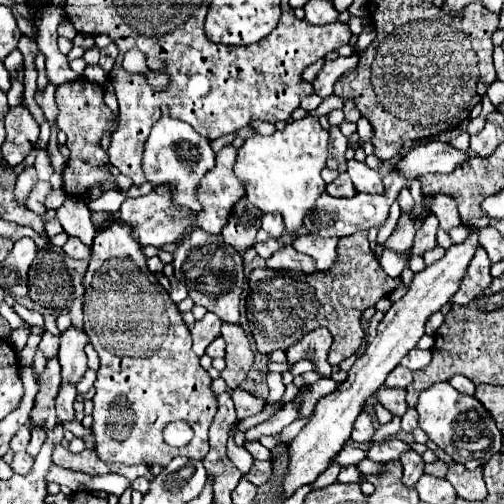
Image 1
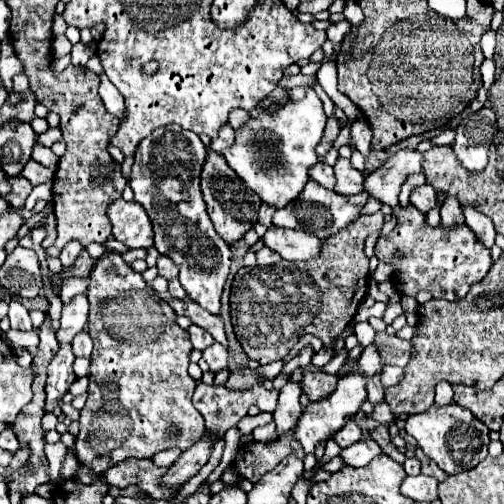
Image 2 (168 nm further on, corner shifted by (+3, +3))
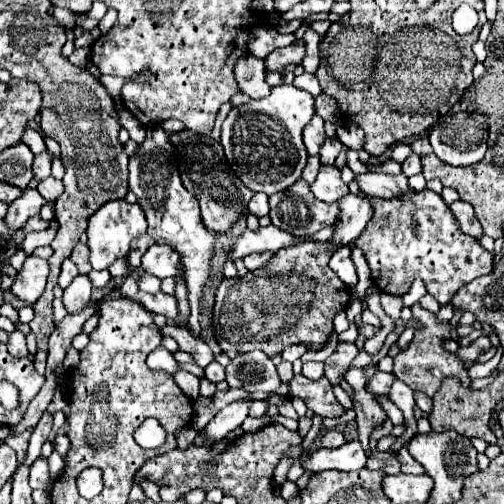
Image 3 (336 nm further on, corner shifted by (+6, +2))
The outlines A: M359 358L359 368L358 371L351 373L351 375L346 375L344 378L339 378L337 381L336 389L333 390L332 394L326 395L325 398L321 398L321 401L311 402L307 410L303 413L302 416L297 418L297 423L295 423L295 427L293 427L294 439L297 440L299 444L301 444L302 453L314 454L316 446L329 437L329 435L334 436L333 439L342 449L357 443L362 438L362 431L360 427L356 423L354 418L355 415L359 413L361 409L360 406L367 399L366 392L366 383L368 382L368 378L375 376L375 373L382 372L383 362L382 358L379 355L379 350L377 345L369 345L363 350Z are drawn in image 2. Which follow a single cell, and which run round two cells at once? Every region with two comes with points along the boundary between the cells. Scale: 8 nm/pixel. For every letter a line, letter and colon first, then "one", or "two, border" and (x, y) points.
A: two, border (353, 417), (342, 426), (334, 436)

